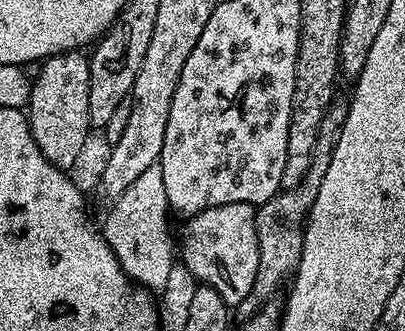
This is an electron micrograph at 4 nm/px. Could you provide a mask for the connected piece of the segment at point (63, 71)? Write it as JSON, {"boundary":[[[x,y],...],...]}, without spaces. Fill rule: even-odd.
{"boundary":[[[79,51],[49,56],[32,80],[27,104],[29,131],[49,163],[67,171],[74,165],[85,137],[90,133],[90,69],[88,58]]]}

